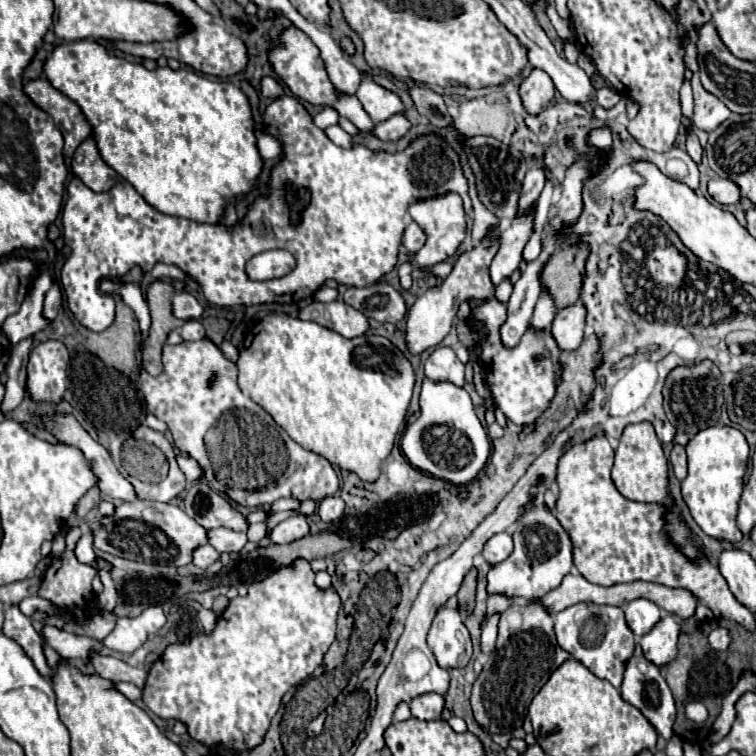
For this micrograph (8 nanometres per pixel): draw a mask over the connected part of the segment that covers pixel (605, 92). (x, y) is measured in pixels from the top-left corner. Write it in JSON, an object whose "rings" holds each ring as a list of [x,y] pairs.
{"rings":[[[606,86],[606,88],[600,88],[600,90],[596,92],[596,102],[598,102],[600,106],[604,106],[604,108],[612,108],[612,106],[616,106],[616,104],[620,102],[620,94]]]}

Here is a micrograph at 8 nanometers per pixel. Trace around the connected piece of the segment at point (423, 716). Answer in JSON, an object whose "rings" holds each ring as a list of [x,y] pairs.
{"rings":[[[424,694],[424,696],[418,696],[416,700],[410,702],[410,710],[412,710],[412,716],[418,718],[418,720],[434,720],[440,716],[444,708],[444,698],[440,694]]]}

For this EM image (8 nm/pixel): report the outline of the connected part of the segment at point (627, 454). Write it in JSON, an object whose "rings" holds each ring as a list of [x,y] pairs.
{"rings":[[[640,422],[624,428],[620,444],[616,448],[616,460],[612,466],[612,480],[618,492],[634,502],[664,502],[668,496],[668,462],[662,452],[662,444],[656,438],[652,424]]]}

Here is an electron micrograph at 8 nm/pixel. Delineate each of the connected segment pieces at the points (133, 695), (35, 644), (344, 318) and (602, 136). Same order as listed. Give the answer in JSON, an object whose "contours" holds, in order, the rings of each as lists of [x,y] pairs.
{"contours":[[[[118,682],[116,684],[116,688],[128,698],[128,700],[138,700],[138,698],[142,698],[142,690],[140,688],[136,688],[134,684],[128,684],[128,682]]],[[[16,604],[6,610],[6,620],[4,620],[2,632],[24,648],[24,652],[32,658],[34,666],[38,668],[38,672],[42,676],[52,676],[52,668],[46,666],[46,660],[42,654],[42,638],[34,630],[32,621],[20,611]]],[[[334,300],[328,304],[312,302],[300,310],[300,318],[318,322],[320,326],[342,334],[344,338],[364,336],[370,328],[368,318],[342,300]]],[[[592,130],[590,142],[592,142],[598,150],[606,150],[606,148],[610,148],[610,144],[612,144],[612,134],[610,134],[610,130]]]]}

